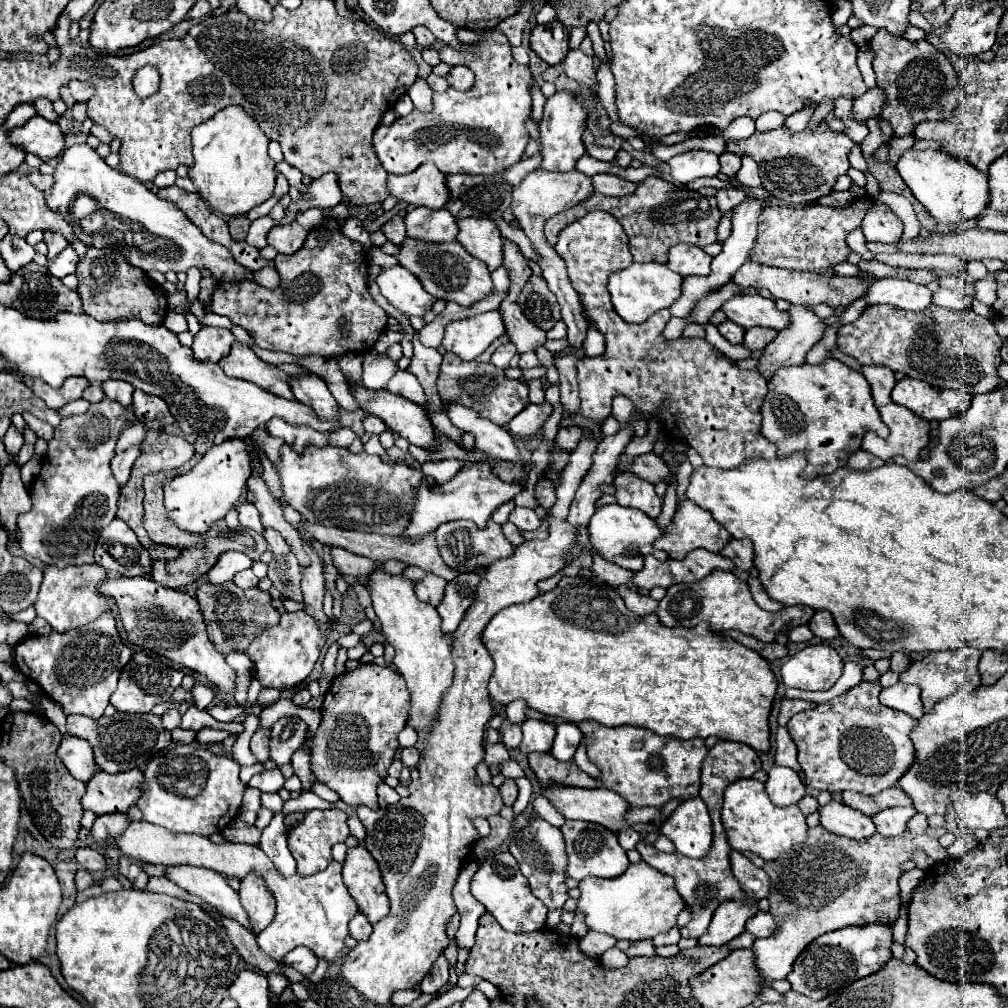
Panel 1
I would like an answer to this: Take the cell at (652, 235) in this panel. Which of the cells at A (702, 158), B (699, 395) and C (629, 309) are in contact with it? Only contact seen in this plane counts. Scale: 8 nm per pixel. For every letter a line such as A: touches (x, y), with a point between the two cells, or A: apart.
A: touches (680, 184)
B: touches (611, 215)
C: touches (650, 261)

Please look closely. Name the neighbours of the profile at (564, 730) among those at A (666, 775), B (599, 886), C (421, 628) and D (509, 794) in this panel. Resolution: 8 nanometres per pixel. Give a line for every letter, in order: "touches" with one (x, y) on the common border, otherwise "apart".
A: touches (580, 730)
B: apart
C: apart
D: apart

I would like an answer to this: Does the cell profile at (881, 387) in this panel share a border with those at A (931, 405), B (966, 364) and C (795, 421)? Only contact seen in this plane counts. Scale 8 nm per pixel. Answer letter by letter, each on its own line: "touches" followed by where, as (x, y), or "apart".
A: touches (891, 391)
B: touches (880, 365)
C: touches (870, 388)

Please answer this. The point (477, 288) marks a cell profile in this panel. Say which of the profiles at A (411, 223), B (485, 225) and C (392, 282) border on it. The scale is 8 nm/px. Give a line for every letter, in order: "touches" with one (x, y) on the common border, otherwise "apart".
A: touches (430, 241)
B: touches (474, 256)
C: touches (419, 281)

